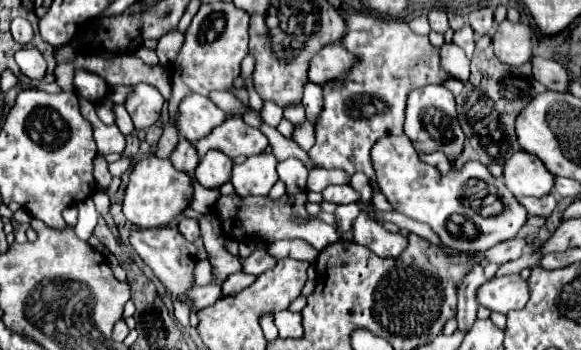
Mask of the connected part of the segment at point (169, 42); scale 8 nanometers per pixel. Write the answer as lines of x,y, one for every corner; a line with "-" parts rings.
172,29
170,33
164,33
160,39
158,39
158,57
160,57
160,63
164,67
170,67
174,63
174,57
178,53
178,49
182,47
184,43
184,35
178,31
178,29

